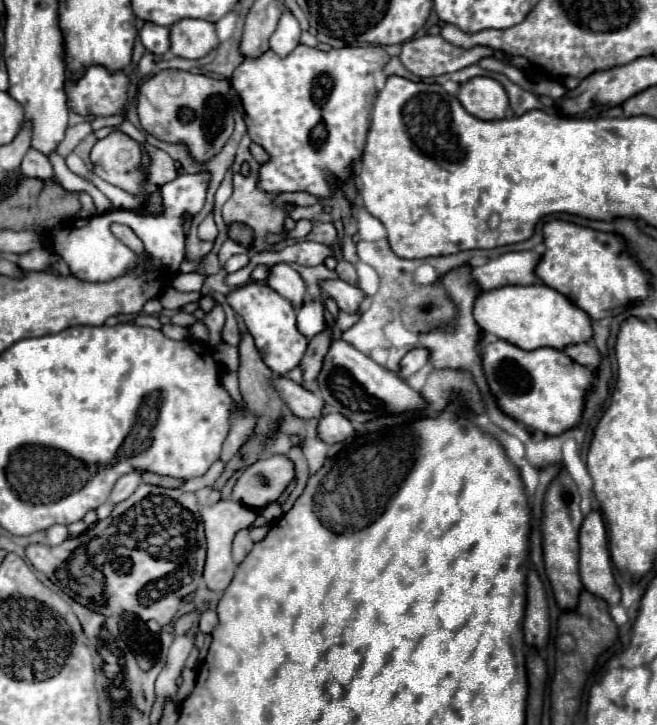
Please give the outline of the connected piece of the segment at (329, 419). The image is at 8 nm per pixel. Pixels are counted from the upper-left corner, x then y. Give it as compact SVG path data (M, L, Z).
M340 412L320 418L320 424L318 424L318 434L326 444L338 444L338 442L354 436L354 432L356 430L354 430L352 422Z

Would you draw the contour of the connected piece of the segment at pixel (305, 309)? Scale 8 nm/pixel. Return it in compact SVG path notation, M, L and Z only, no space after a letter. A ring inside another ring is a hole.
M306 300L306 302L298 308L298 330L300 330L306 338L312 338L312 336L316 336L320 330L324 330L324 326L326 326L324 306L322 306L320 302Z

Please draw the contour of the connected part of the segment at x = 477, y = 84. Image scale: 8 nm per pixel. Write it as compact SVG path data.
M472 78L460 86L456 98L472 116L480 120L504 118L504 112L508 110L506 90L494 78Z

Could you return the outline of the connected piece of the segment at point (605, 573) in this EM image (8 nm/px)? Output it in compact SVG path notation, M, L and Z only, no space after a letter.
M592 510L584 518L582 528L580 528L580 578L582 578L582 584L586 590L590 590L592 594L598 594L608 604L620 602L620 588L616 586L614 574L612 574L612 560L610 560L610 552L608 552L606 528L604 528L602 514L598 510Z

